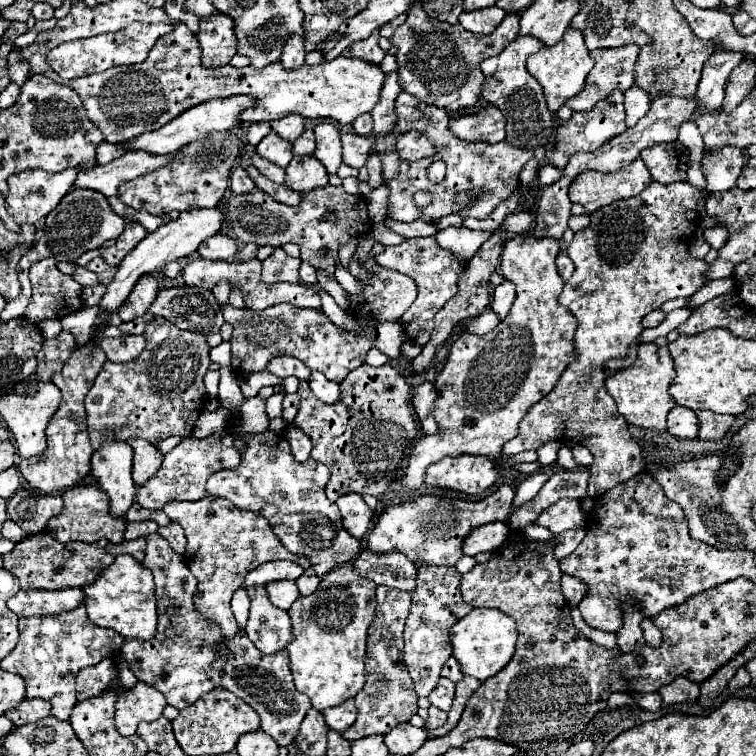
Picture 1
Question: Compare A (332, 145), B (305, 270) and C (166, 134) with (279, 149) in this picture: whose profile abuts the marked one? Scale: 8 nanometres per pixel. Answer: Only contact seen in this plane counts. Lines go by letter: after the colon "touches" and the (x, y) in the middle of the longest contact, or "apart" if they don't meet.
A: apart
B: apart
C: apart

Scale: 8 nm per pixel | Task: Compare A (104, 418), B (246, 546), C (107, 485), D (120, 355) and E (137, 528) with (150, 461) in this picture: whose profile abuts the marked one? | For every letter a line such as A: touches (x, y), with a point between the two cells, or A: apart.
A: touches (142, 438)
B: apart
C: touches (131, 463)
D: apart
E: apart

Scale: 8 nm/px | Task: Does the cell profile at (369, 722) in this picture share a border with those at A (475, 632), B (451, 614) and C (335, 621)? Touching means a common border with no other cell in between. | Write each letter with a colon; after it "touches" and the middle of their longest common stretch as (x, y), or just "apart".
A: apart
B: touches (403, 649)
C: touches (366, 642)

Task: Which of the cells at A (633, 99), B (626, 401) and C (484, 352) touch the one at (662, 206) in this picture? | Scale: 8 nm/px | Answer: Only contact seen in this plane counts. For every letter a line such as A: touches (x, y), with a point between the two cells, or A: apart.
A: apart
B: touches (614, 400)
C: touches (561, 374)

